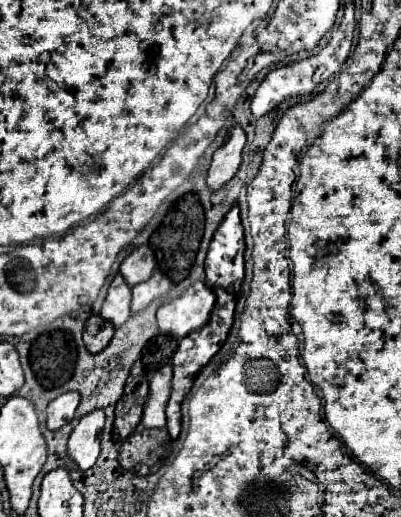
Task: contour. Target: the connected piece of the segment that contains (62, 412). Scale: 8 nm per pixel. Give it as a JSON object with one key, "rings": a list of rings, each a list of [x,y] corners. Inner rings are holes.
{"rings":[[[64,393],[64,395],[56,397],[54,401],[50,401],[46,427],[50,431],[56,431],[62,425],[70,423],[74,419],[74,411],[76,411],[78,403],[80,403],[80,395],[78,393]]]}

